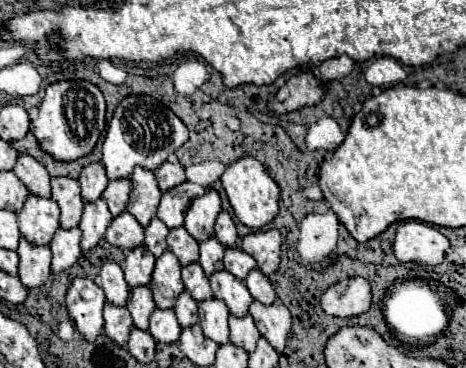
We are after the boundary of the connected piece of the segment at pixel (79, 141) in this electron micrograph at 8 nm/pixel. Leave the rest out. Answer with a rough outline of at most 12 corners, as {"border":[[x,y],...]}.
{"border":[[90,81],[46,87],[32,133],[60,161],[88,155],[106,125]]}

